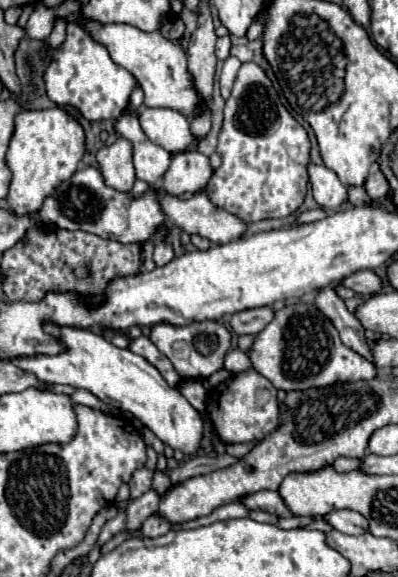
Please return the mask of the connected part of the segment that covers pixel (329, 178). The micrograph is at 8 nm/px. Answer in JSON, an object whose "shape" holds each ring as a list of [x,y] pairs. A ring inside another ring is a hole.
{"shape":[[[310,165],[308,167],[310,185],[316,203],[326,211],[336,211],[342,203],[348,201],[348,189],[340,183],[338,175],[324,165]]]}

